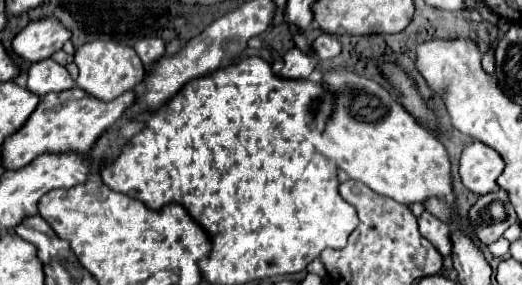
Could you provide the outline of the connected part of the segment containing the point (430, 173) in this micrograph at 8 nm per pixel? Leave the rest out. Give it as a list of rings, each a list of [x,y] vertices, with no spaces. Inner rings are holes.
[[[345,71],[329,73],[323,81],[331,85],[331,89],[337,93],[337,107],[335,107],[335,115],[329,119],[329,125],[325,127],[317,143],[317,151],[321,155],[335,161],[337,167],[343,169],[351,179],[365,183],[375,193],[395,199],[397,203],[403,203],[403,205],[421,203],[423,205],[431,197],[451,201],[453,179],[451,179],[451,161],[449,161],[445,145],[439,139],[435,139],[435,135],[431,135],[425,127],[421,127],[403,109],[403,105],[391,97],[391,93],[385,87],[381,87],[375,81],[369,81],[369,79],[363,79],[359,75],[351,75]]]

